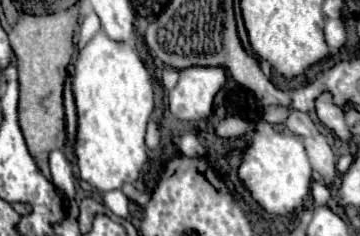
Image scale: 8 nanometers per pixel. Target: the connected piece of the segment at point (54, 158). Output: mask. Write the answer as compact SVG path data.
M53 150L49 154L49 168L51 168L51 180L55 188L69 200L75 198L75 184L73 184L73 170L67 162L65 154L61 150Z

